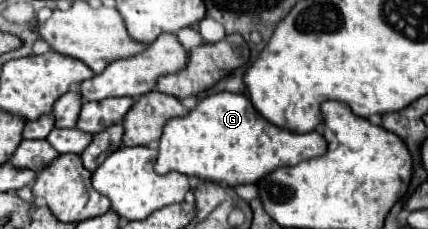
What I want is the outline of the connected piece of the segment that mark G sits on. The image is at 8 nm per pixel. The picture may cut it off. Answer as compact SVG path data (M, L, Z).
M225 91L207 95L185 117L173 117L163 125L155 171L159 175L177 171L199 177L203 181L235 187L241 183L255 183L275 167L317 157L325 149L327 143L319 131L293 133L275 127L253 109L245 95Z

